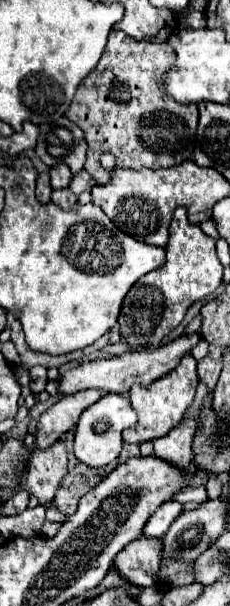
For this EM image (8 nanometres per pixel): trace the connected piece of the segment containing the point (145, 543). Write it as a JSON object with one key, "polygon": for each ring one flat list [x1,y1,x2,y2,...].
{"polygon":[[138,536,138,540,130,542,116,558,112,568,122,574,132,586,138,588,148,588,154,586,154,580,142,580,142,572,146,574,156,574,158,566,162,560,162,548,160,540,156,538,146,538]]}

